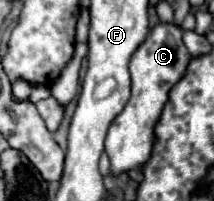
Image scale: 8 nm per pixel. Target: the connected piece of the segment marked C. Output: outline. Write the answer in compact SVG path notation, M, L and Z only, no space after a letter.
M160 22L156 24L148 38L138 46L130 60L132 76L132 96L126 108L112 120L106 136L106 154L110 156L110 170L114 174L128 172L146 164L154 144L154 124L160 118L160 112L168 100L170 88L184 76L190 62L190 52L182 42L182 28L176 24Z

